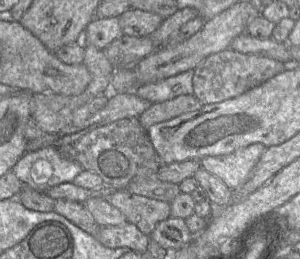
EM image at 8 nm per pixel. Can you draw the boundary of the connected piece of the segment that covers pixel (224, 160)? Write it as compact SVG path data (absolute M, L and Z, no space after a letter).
M254 143L227 155L204 157L199 162L202 168L234 190L247 181L266 148L264 144Z

